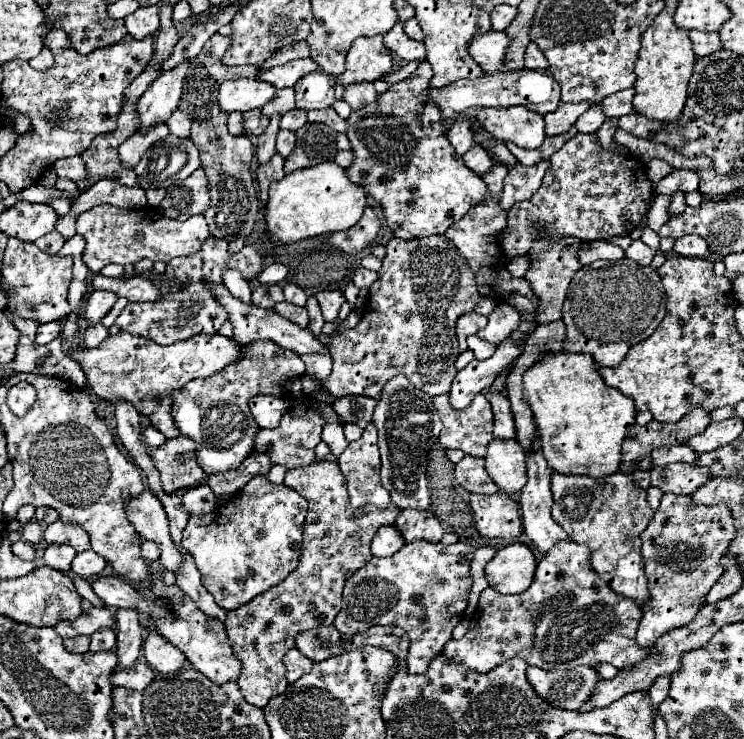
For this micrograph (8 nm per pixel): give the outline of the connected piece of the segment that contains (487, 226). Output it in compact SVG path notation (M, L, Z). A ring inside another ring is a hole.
M494 164L490 168L490 172L482 174L480 178L486 182L486 188L488 188L486 198L480 204L472 206L462 220L458 220L454 226L450 226L450 230L446 230L446 238L450 242L454 242L454 246L468 260L470 270L474 272L476 282L478 282L478 294L482 298L492 298L496 302L508 302L508 298L512 294L520 294L520 296L526 296L526 298L534 298L532 286L524 278L514 278L506 270L504 264L508 264L508 258L504 258L502 248L498 246L498 240L494 238L496 234L500 234L506 228L506 210L500 208L500 194L502 194L502 180L504 180L504 176L508 172L510 172L508 166Z

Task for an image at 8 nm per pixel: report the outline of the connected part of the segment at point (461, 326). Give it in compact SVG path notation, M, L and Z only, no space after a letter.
M468 312L464 314L462 318L458 318L458 324L456 324L456 336L458 336L458 342L460 342L460 352L468 350L468 344L466 344L466 338L476 334L480 328L484 328L488 322L486 316L482 314L476 314L476 312Z

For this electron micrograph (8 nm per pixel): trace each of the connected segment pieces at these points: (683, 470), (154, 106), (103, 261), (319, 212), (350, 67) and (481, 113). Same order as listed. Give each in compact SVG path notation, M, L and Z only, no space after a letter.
M670 464L664 468L652 468L652 486L662 488L662 492L674 492L674 494L694 494L700 486L704 486L708 480L712 480L712 472L704 466L692 466L692 464Z
M184 60L180 66L164 72L162 76L148 86L148 90L138 100L138 116L142 120L142 132L148 130L156 120L168 120L168 116L178 108L182 96L182 84L186 78L190 60Z
M100 204L80 214L76 220L76 232L84 236L86 248L82 252L82 262L98 274L106 264L136 264L142 258L150 258L154 262L164 260L170 262L176 256L194 254L200 250L202 242L210 236L204 216L192 216L186 222L174 222L164 218L152 208L128 210L116 208L112 204Z
M322 162L312 168L302 168L292 174L286 174L280 182L274 182L270 186L270 198L266 204L266 230L270 232L270 240L278 246L292 244L298 240L306 240L312 236L328 234L328 232L340 232L348 230L362 218L362 212L366 208L366 192L362 186L354 186L348 178L344 168L340 168L336 162Z
M384 36L358 38L348 56L346 56L346 72L338 76L342 86L352 82L374 82L392 70L392 54L384 46Z
M512 106L510 110L478 108L476 122L498 140L514 142L520 148L538 148L546 138L544 118L522 106Z

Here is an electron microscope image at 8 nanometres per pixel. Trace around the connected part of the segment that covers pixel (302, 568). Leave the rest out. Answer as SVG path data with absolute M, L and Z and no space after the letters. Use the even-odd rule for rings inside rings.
M314 462L310 466L294 468L286 474L284 484L308 500L308 514L304 524L302 558L290 578L282 580L274 590L260 594L254 602L230 610L226 614L226 634L238 660L242 662L238 688L248 704L264 708L270 698L282 694L288 686L282 658L294 646L296 634L320 624L332 624L342 608L344 582L360 570L370 558L370 542L380 526L394 524L402 512L398 506L378 508L366 506L364 516L356 518L350 506L346 478L338 462Z

